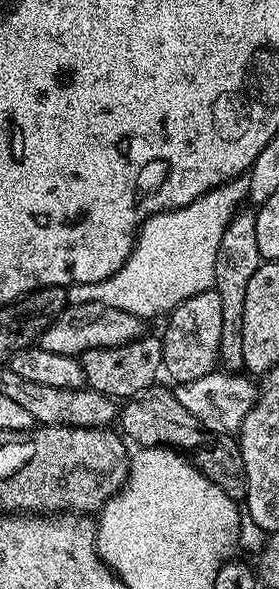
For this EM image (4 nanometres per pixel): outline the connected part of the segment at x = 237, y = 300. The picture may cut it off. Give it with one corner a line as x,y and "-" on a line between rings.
239,210
228,222
224,230
224,238
220,238
220,250
216,250
216,274
212,291
220,294
220,306
224,317
218,351
218,364
221,371
241,373
244,369
244,338
242,337
244,294
248,294
248,282
252,282
252,274
256,274
261,263
263,259
260,246
256,246
256,215
253,211

